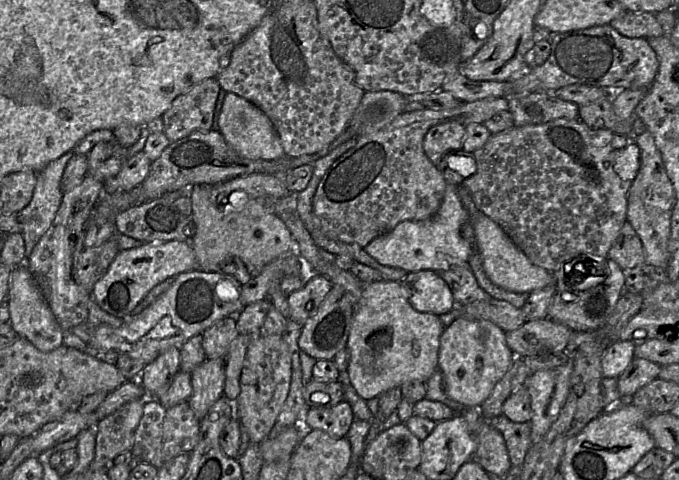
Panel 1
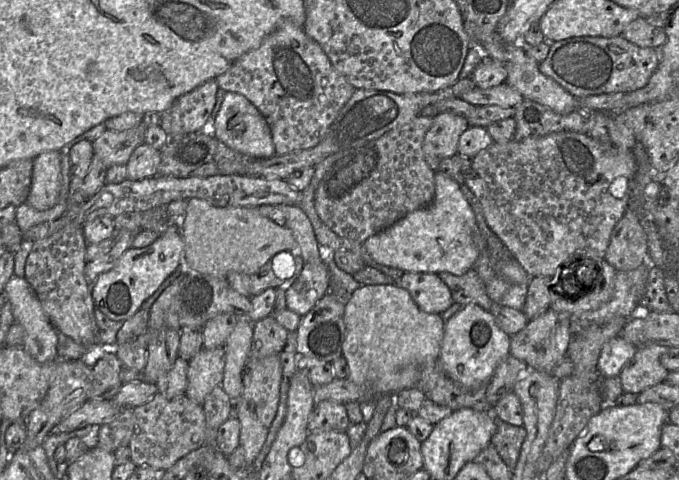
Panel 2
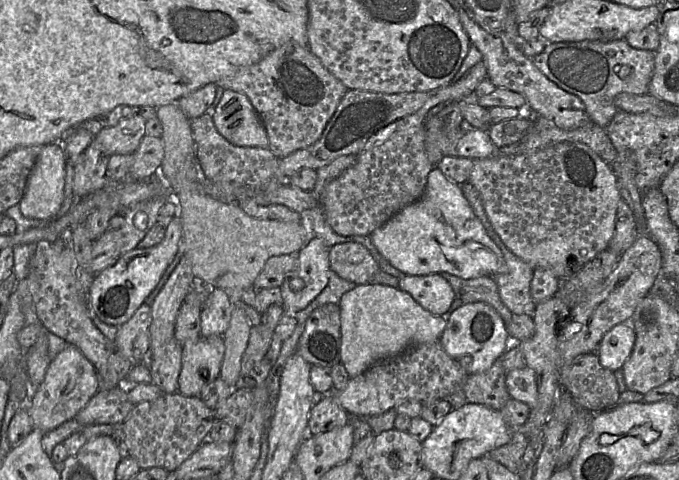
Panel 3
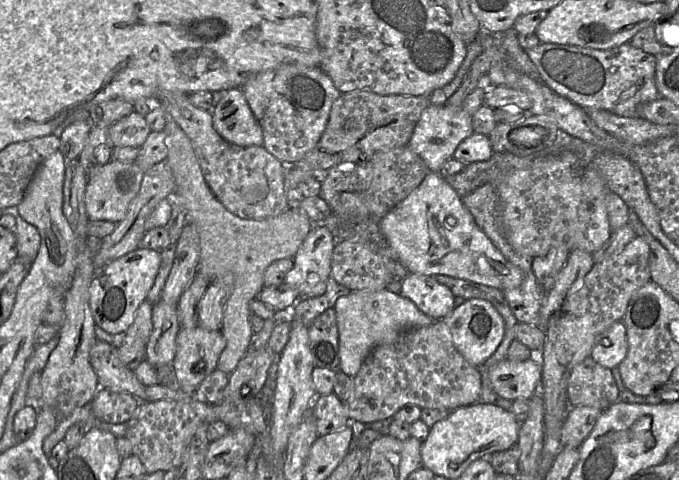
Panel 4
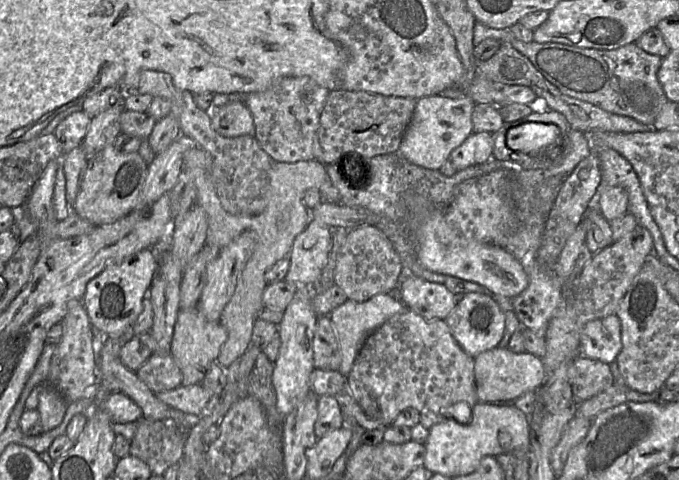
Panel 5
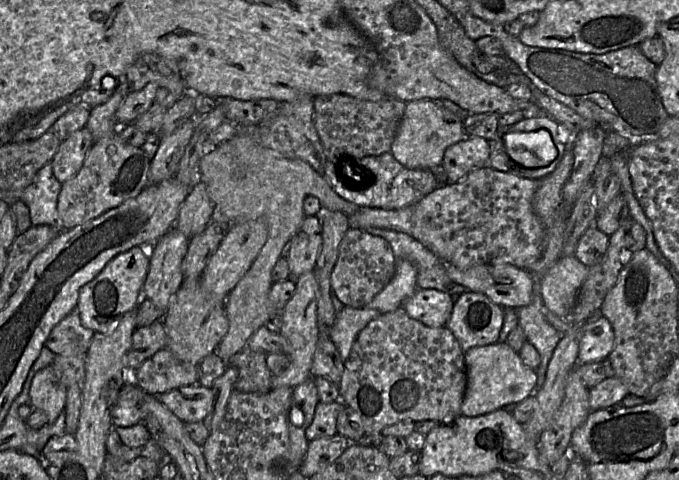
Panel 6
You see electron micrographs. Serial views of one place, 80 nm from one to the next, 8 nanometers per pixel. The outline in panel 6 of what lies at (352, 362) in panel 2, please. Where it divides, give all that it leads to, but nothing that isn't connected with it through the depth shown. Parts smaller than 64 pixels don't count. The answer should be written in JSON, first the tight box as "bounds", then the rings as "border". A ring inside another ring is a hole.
{"bounds":[328,306,380,362],"border":[[[345,306],[336,314],[328,335],[334,343],[343,362],[349,357],[353,342],[358,333],[380,313],[370,308],[353,308]]]}

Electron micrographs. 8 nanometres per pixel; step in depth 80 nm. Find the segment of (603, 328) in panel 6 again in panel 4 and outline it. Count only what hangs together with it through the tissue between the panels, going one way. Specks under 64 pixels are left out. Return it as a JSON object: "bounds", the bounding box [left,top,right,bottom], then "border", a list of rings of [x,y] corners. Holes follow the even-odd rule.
{"bounds":[590,321,627,370],"border":[[[617,321],[596,338],[590,357],[611,370],[619,366],[626,357],[627,351],[626,327],[622,321]]]}

